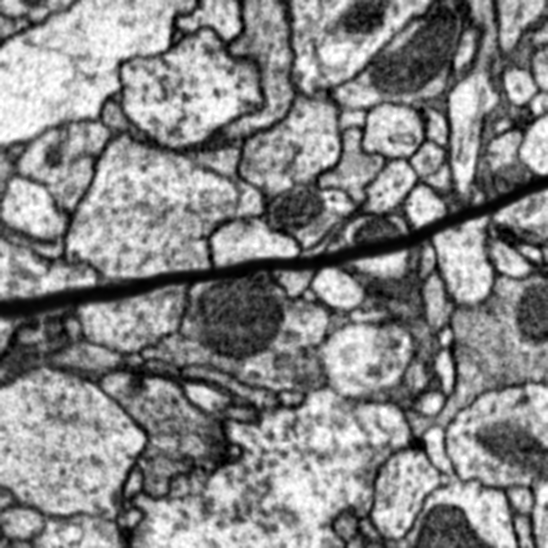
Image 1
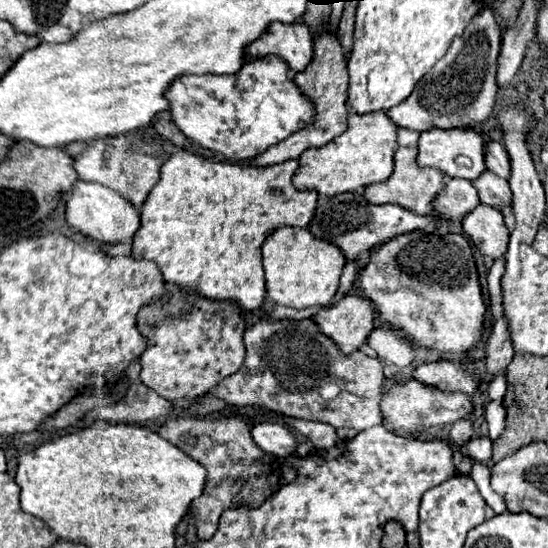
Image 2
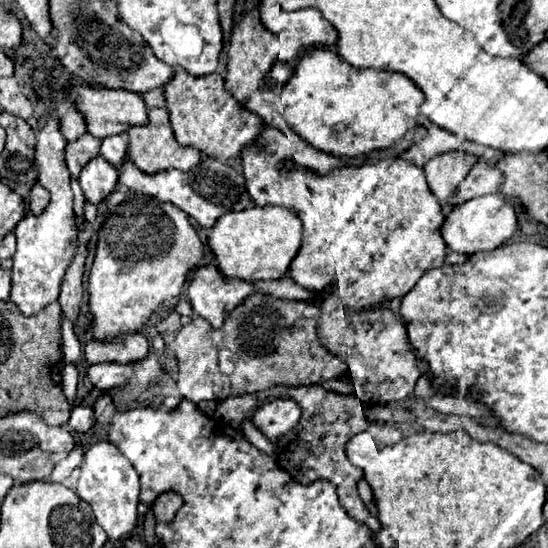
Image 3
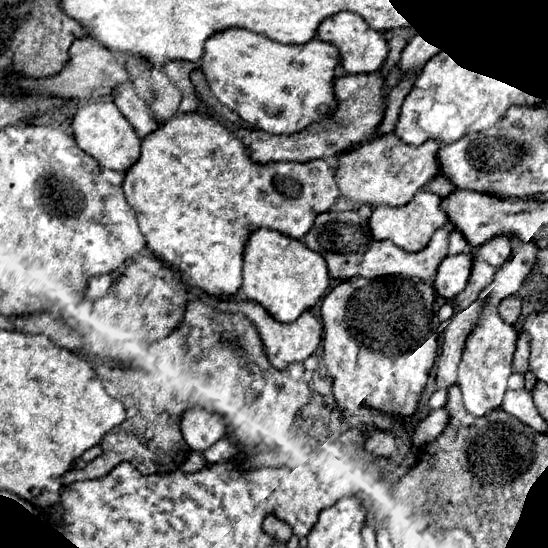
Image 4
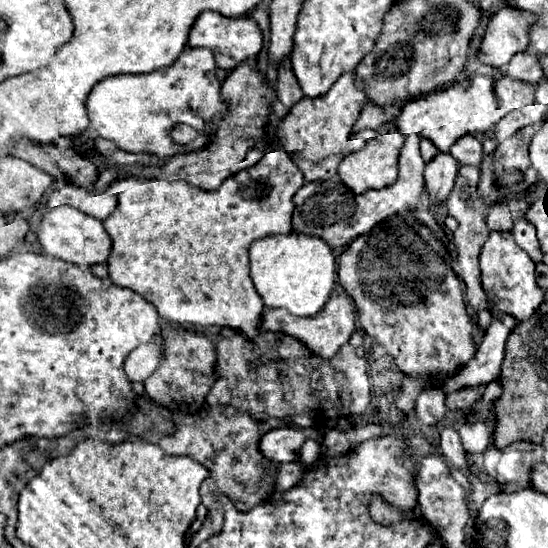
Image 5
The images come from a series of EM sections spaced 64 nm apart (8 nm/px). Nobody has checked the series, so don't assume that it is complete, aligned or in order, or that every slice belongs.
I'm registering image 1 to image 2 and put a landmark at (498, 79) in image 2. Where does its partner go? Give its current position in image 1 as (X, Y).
(461, 57)

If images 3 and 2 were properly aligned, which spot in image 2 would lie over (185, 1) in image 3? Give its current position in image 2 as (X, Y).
(385, 41)

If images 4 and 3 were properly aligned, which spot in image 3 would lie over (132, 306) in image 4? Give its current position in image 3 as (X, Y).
(377, 366)

